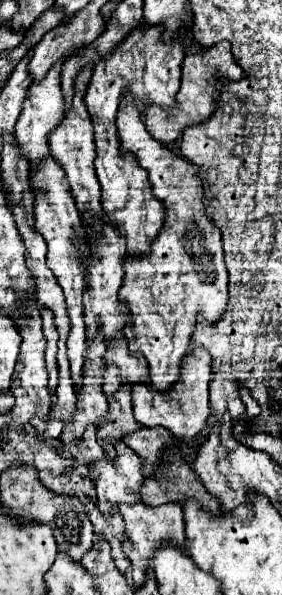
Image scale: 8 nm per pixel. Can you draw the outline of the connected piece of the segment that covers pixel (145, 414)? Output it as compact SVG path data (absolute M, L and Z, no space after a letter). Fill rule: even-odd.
M193 349L187 353L181 379L169 389L169 393L157 393L149 383L133 385L133 415L143 427L167 427L179 441L191 441L199 435L209 419L209 383L213 379L211 373L211 355L205 349Z

